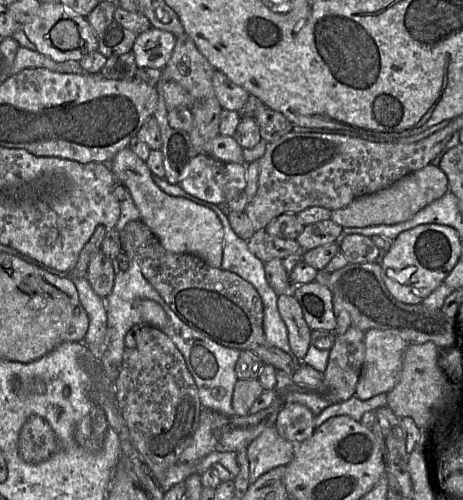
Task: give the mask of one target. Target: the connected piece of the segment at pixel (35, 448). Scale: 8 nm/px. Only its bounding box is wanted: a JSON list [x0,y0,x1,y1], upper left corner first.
[17,415,61,464]

